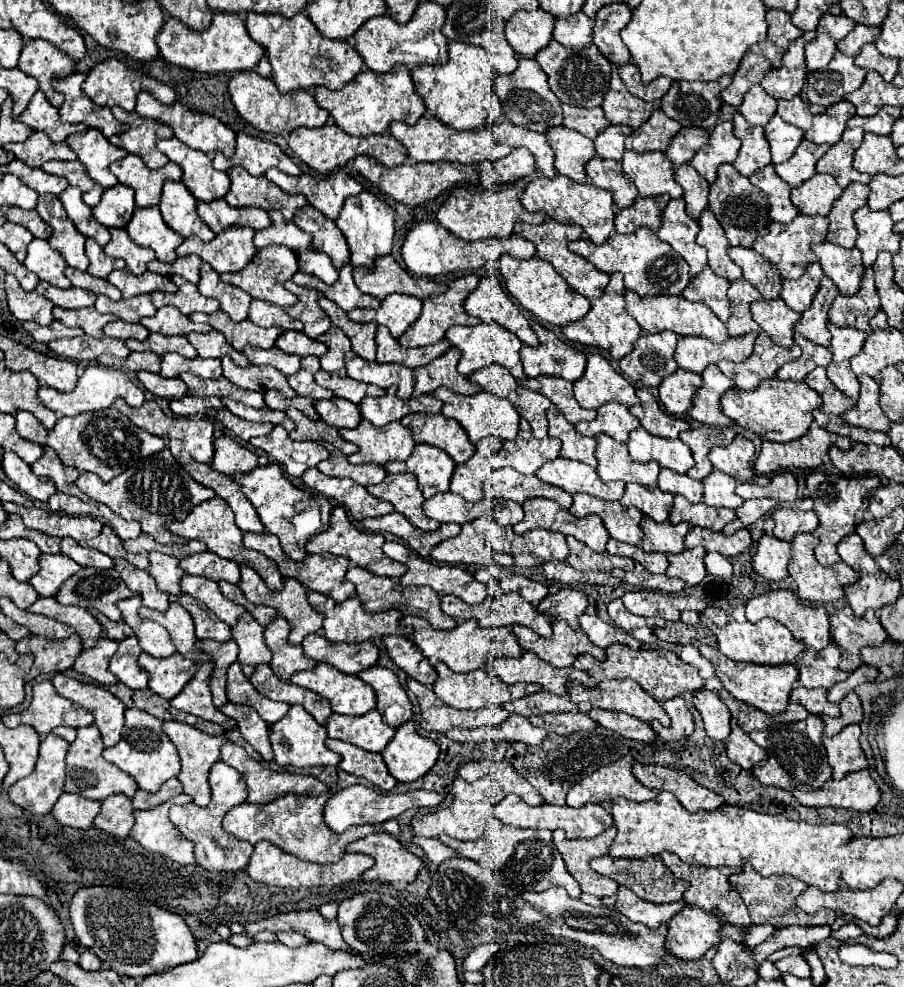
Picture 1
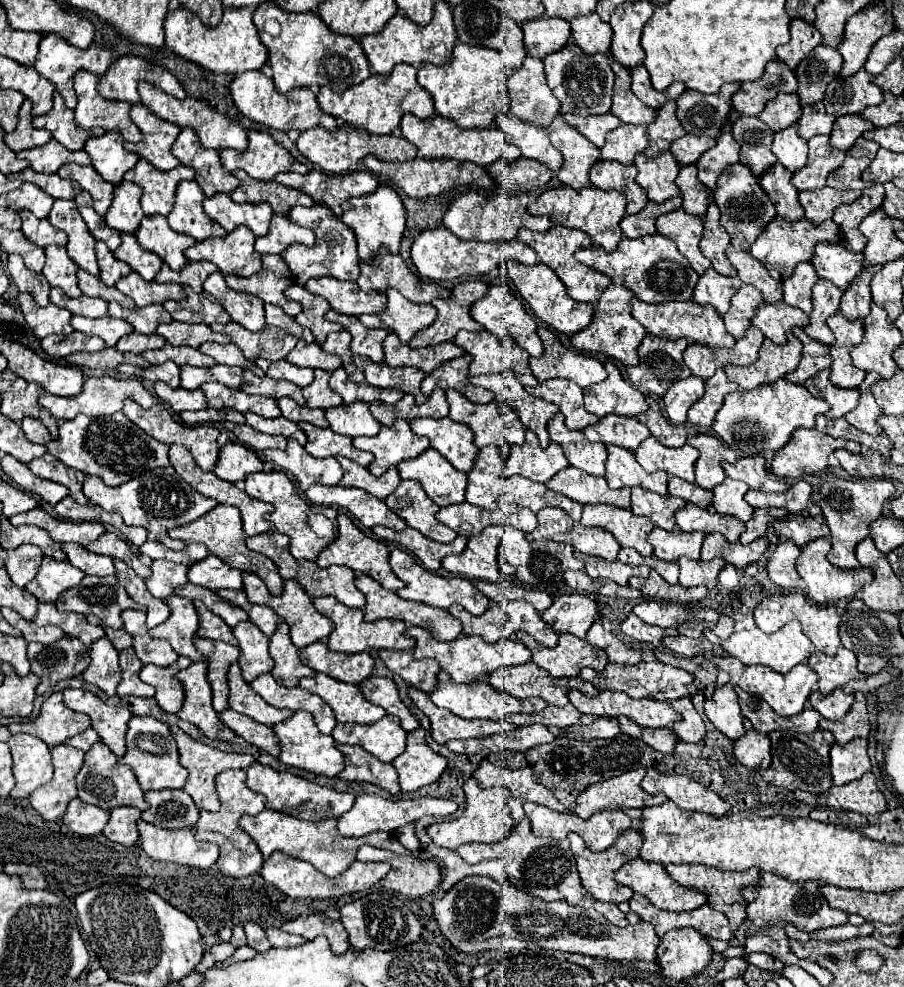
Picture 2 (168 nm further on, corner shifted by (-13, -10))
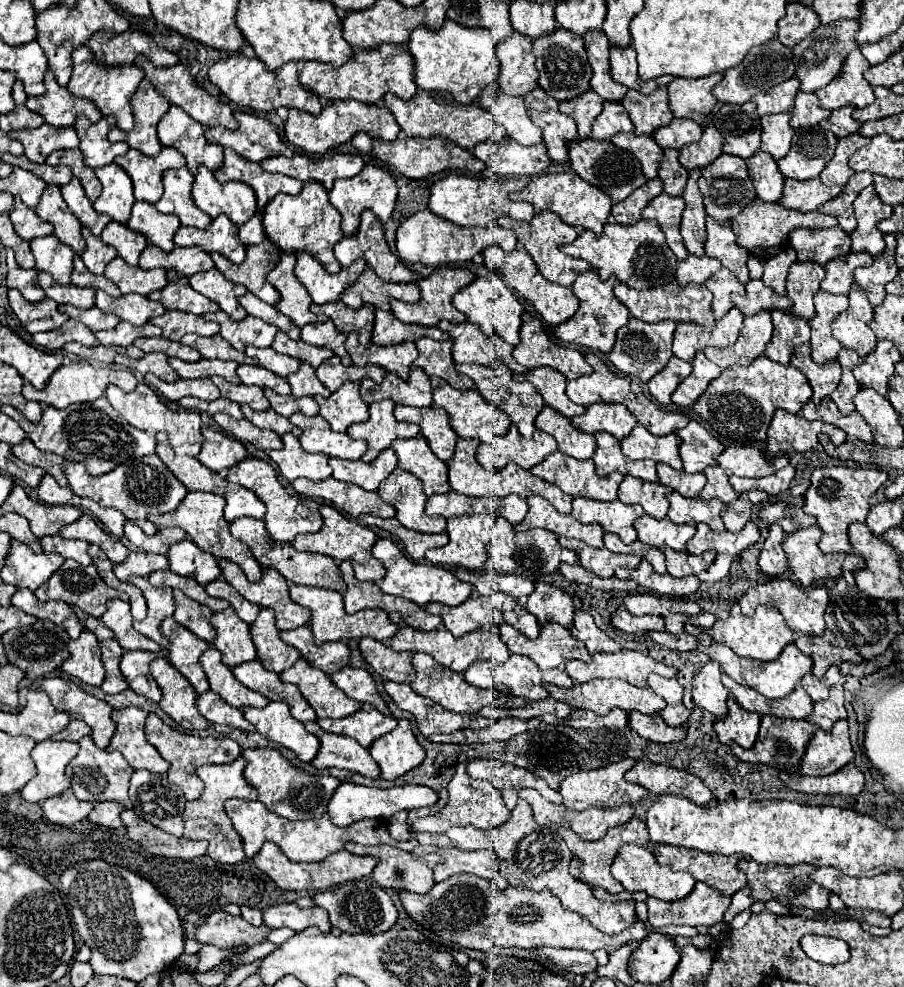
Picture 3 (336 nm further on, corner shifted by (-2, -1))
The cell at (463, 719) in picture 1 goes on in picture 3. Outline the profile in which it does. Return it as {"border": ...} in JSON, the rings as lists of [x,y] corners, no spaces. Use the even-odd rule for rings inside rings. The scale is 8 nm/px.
{"border":[[[385,682],[387,694],[401,708],[417,718],[417,728],[423,736],[431,734],[451,734],[465,728],[487,728],[491,722],[481,714],[455,714],[445,710],[441,704],[427,700],[411,690],[409,684]]]}

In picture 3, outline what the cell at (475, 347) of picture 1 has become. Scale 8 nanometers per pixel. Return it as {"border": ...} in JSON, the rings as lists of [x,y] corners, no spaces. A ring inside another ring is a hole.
{"border":[[[441,320],[439,330],[445,330],[453,338],[453,360],[457,364],[493,364],[501,362],[505,364],[511,372],[515,374],[525,374],[527,368],[523,368],[515,358],[513,358],[513,344],[505,342],[499,336],[487,336],[477,324],[463,322],[463,324],[453,324],[449,320]]]}

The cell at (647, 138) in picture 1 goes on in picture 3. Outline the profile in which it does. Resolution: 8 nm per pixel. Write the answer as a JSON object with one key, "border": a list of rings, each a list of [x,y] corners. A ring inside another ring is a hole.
{"border":[[[659,86],[651,94],[639,94],[629,90],[623,98],[623,106],[635,124],[639,136],[651,136],[657,128],[667,126],[673,120],[673,114],[667,104],[667,86]]]}

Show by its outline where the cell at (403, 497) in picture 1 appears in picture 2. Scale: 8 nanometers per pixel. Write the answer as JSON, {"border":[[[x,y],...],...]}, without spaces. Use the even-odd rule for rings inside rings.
{"border":[[[402,481],[398,489],[386,497],[386,505],[398,517],[402,517],[408,527],[438,543],[452,543],[456,539],[456,533],[452,529],[436,521],[438,505],[426,495],[418,481]]]}

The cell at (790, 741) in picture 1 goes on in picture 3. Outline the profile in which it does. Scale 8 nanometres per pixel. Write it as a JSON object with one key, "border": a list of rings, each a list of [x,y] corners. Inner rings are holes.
{"border":[[[761,716],[761,730],[755,746],[749,750],[739,750],[737,758],[753,764],[769,764],[773,768],[783,768],[787,774],[795,774],[801,766],[807,744],[817,730],[819,726],[811,724],[809,720],[781,720],[777,716]]]}

